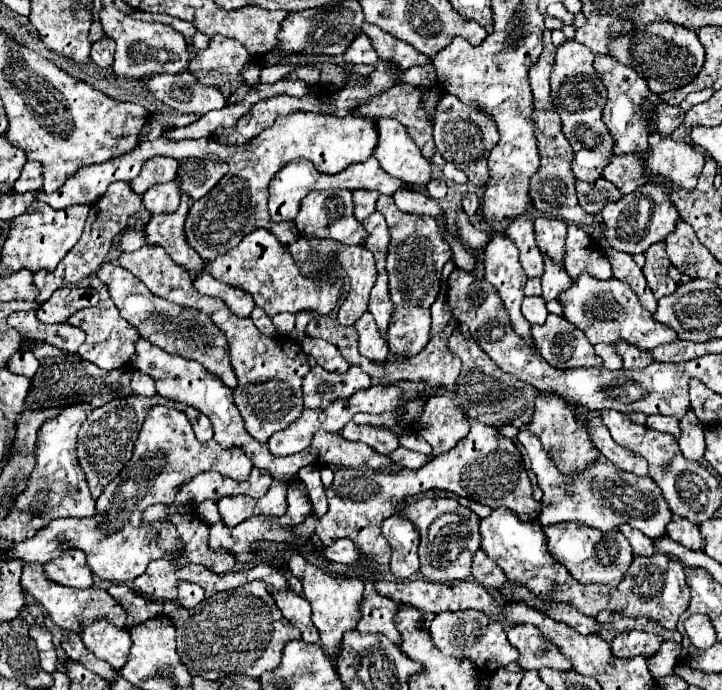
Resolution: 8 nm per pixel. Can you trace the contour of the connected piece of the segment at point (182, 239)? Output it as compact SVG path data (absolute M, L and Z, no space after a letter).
M180 190L180 206L174 214L154 214L146 226L148 232L148 244L162 246L170 258L184 266L192 276L198 276L202 268L202 258L196 254L196 250L186 242L186 230L184 222L190 212L192 198Z

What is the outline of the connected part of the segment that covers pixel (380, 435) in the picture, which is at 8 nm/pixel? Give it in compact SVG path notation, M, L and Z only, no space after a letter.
M348 422L338 434L342 434L348 440L356 440L356 442L364 442L368 446L372 446L376 452L380 454L390 454L398 448L398 438L390 428L378 428L378 426L366 426L366 424L354 424Z

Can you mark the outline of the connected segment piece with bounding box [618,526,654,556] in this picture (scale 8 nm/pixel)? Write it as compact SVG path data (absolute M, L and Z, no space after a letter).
M620 526L618 530L630 540L632 550L634 550L636 556L650 556L650 554L654 554L654 544L652 544L652 540L646 538L642 532L634 530L632 526Z

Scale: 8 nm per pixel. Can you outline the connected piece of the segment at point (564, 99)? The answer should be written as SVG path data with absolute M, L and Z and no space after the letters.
M566 40L558 46L554 70L550 74L550 86L552 86L552 102L562 118L562 132L566 134L566 140L572 146L574 158L572 158L572 174L576 180L582 182L594 182L600 178L604 166L614 156L612 152L612 136L602 122L602 108L606 104L606 88L598 74L592 68L594 54L578 44L576 40Z

